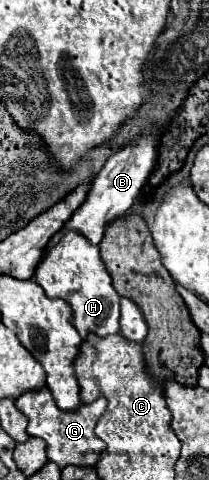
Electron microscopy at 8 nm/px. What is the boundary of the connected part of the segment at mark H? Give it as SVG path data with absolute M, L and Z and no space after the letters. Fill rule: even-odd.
M65 232L65 236L39 262L33 278L49 298L59 296L71 304L73 324L81 338L87 338L89 332L95 332L97 336L119 332L119 294L115 292L111 276L103 266L99 246L85 240L81 232Z

